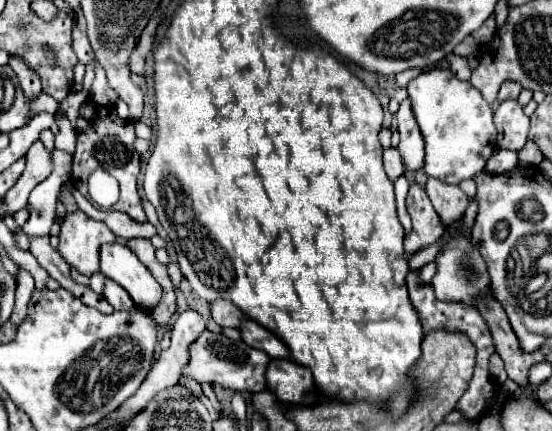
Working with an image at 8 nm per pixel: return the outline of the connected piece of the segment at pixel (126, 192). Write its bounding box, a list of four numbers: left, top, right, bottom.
[72,99,146,221]

